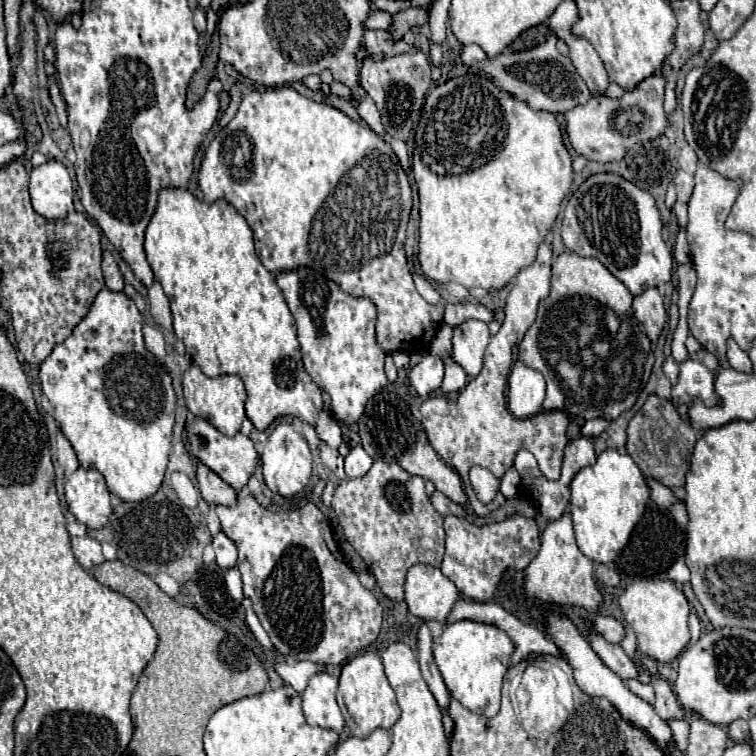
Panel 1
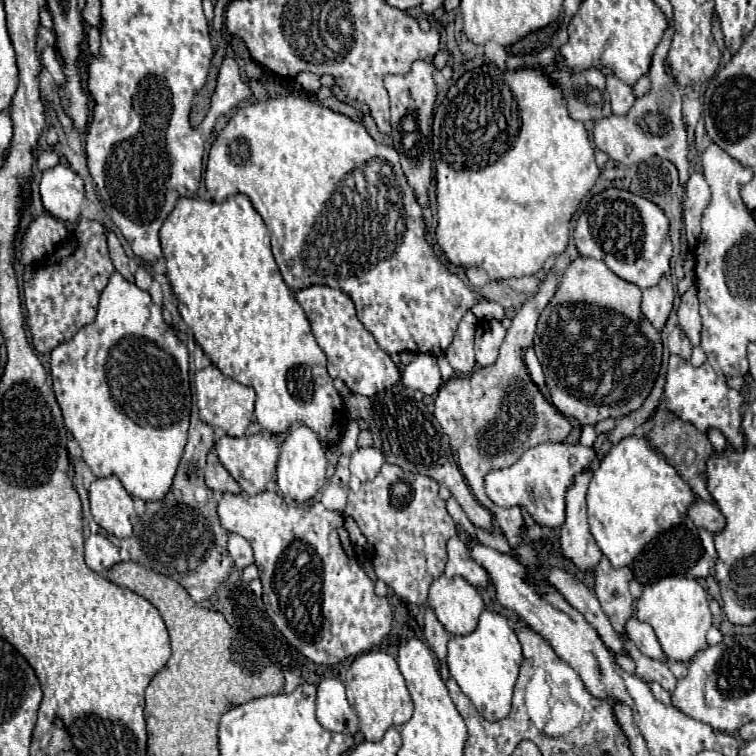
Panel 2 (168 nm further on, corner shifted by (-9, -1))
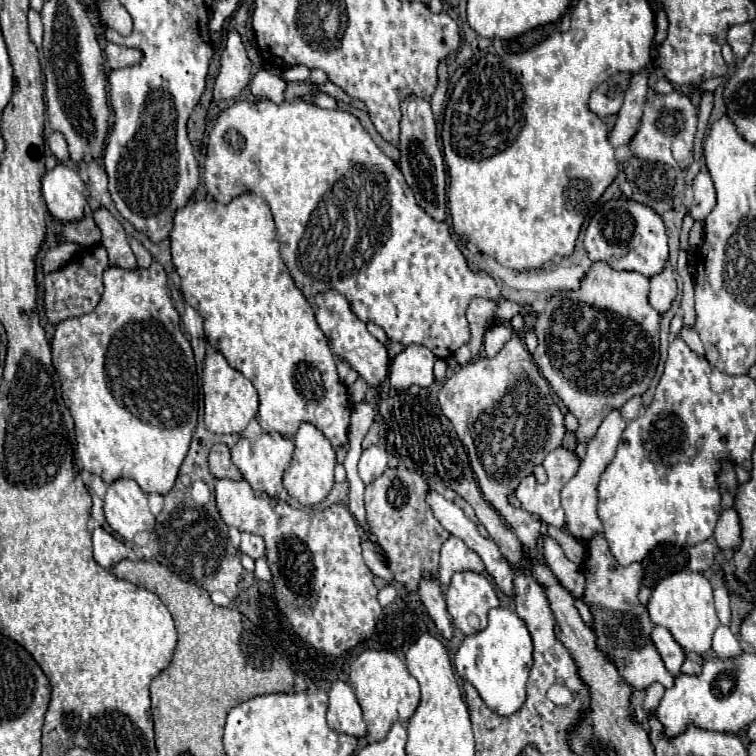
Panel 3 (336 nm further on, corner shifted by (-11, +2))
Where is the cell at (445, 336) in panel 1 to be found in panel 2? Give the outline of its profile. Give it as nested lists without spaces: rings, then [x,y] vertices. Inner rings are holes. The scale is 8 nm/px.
[[[469,309],[455,333],[455,339],[451,347],[447,349],[447,361],[455,369],[455,373],[469,373],[475,367],[475,351],[473,351],[473,341],[475,341],[475,329],[477,329],[477,317]]]

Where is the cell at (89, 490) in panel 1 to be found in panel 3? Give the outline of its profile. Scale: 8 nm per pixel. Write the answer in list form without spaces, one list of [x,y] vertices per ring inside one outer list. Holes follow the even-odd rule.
[[[119,478],[111,482],[103,502],[103,512],[109,526],[125,540],[133,540],[137,532],[151,532],[155,526],[155,516],[147,506],[147,496],[135,480]]]

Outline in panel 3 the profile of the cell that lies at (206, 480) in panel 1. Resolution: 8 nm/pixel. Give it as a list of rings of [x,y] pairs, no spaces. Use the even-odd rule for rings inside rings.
[[[215,444],[209,452],[209,470],[215,478],[231,478],[231,480],[241,480],[239,468],[231,462],[229,448],[225,444]]]

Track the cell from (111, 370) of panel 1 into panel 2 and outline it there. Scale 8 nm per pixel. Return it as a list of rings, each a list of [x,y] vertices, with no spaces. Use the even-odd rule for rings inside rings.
[[[115,271],[101,293],[95,321],[51,351],[51,379],[65,427],[79,443],[81,459],[91,467],[95,477],[115,475],[129,495],[143,501],[161,501],[167,495],[187,443],[191,413],[187,361],[187,347],[177,339],[171,325],[165,323],[161,307],[151,301],[149,291],[139,289]]]

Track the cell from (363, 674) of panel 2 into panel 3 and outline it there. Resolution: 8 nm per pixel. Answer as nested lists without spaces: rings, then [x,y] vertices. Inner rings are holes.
[[[365,650],[351,664],[351,688],[363,710],[369,742],[383,740],[393,722],[407,722],[419,704],[419,684],[409,674],[405,662],[389,650]]]

